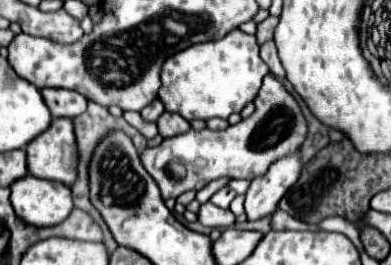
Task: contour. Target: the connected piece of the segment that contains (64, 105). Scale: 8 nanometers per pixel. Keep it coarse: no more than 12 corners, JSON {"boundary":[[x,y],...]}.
{"boundary":[[40,89],[54,117],[78,117],[86,97],[68,89]]}

